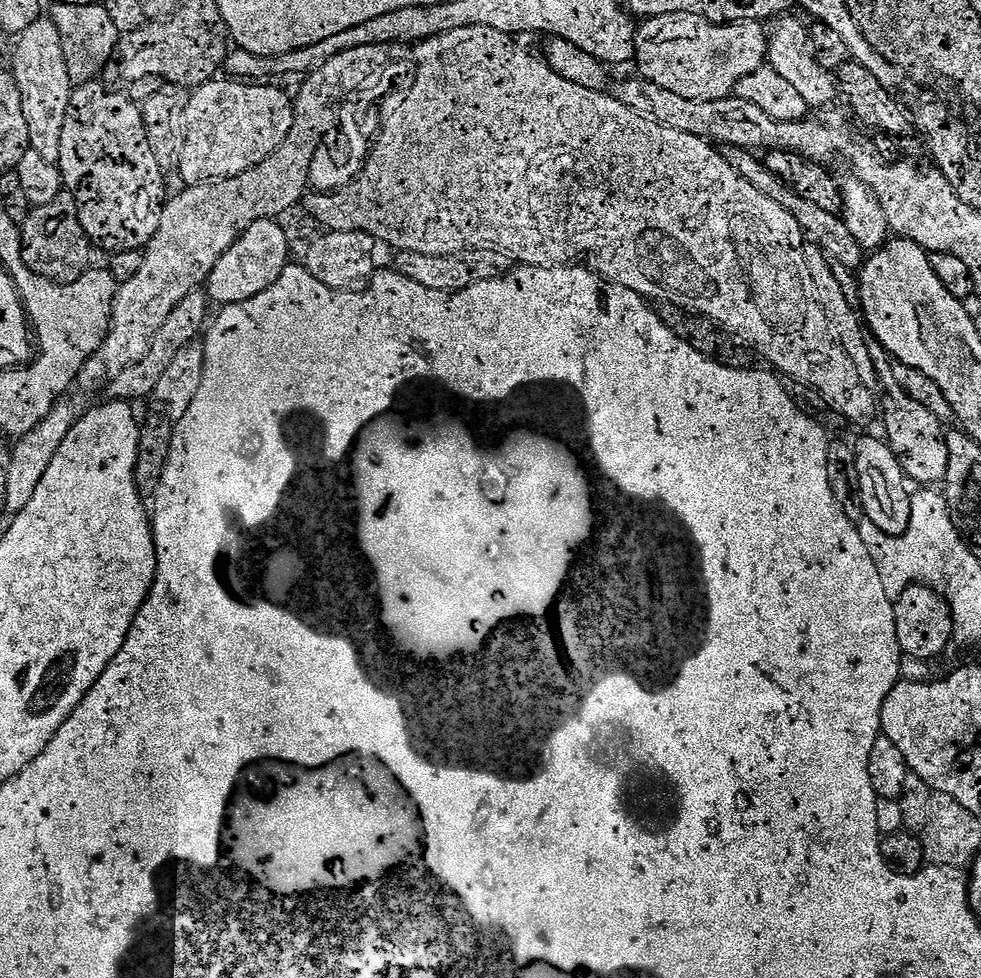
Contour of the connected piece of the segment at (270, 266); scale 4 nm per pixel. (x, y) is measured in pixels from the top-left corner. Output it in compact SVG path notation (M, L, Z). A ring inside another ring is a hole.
M276 218L254 222L254 226L250 226L250 230L241 234L238 242L234 242L234 246L230 246L226 254L222 254L218 266L214 266L208 277L216 297L220 300L244 299L245 296L252 296L252 293L260 291L264 285L270 284L276 278L277 272L283 267L285 249L290 243L289 233L284 233L280 223Z

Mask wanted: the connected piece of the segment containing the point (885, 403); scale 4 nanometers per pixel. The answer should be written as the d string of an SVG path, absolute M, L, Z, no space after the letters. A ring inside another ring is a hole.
M871 332L865 333L864 344L870 358L870 366L875 370L880 387L885 394L880 400L880 414L886 430L886 442L899 458L905 475L920 486L936 486L943 483L946 466L949 465L949 451L946 450L945 435L939 418L924 404L916 400L900 384L894 370L895 363L885 347Z

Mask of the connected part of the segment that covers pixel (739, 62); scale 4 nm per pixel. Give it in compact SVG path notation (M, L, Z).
M666 14L653 20L645 19L636 30L636 59L634 61L639 75L650 82L655 82L658 86L663 86L665 90L674 90L674 94L682 94L682 98L694 98L695 100L724 100L735 93L738 82L746 78L746 74L754 74L754 70L765 67L768 59L769 33L764 33L765 25L760 22L745 22L742 24L715 24L709 20L703 20L694 14Z

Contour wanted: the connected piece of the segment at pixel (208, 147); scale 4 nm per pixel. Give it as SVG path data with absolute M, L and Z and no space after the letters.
M217 78L208 80L205 84L199 85L189 95L185 106L182 123L184 123L184 132L182 128L182 140L184 136L184 157L180 160L180 176L185 181L185 185L203 184L205 182L215 182L218 180L229 180L238 174L246 174L246 170L250 170L254 166L258 166L262 162L266 162L266 158L270 158L270 154L274 154L282 146L282 142L286 142L286 138L290 134L290 130L296 121L296 106L291 95L287 96L280 88L275 88L272 82L245 82L235 78Z

